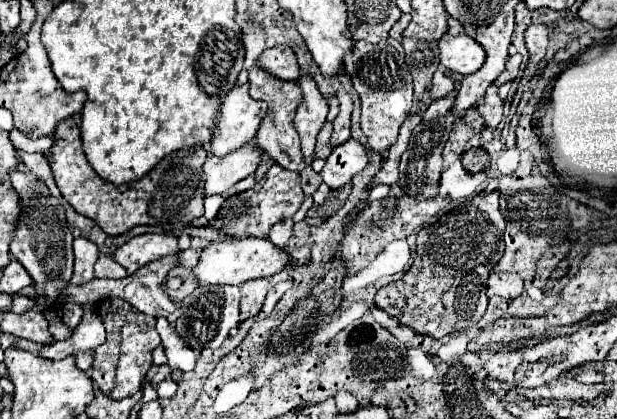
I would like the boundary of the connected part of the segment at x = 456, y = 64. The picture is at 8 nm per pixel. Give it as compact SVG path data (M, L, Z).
M445 34L439 40L439 60L447 70L467 76L477 72L483 66L485 52L475 40L467 38L465 34L457 38L453 38L451 34Z

